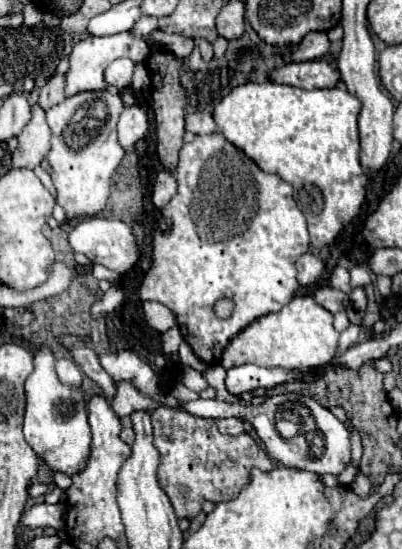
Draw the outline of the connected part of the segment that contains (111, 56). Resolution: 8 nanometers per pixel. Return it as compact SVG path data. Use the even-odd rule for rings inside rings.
M122 32L122 34L114 34L114 36L88 36L84 40L80 40L72 54L70 54L70 68L66 72L66 86L64 86L64 94L66 96L74 96L78 92L90 92L90 90L104 90L108 84L104 80L104 70L108 68L110 62L114 62L116 58L128 56L134 62L142 62L148 56L148 46L146 42L134 38L130 32Z

